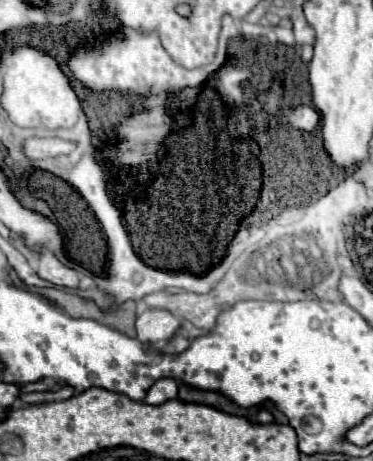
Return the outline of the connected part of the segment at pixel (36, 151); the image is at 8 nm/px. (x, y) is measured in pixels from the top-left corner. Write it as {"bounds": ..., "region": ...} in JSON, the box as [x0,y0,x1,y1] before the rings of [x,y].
{"bounds":[24,138,74,158],"region":[[[48,138],[48,140],[26,140],[24,152],[30,158],[50,158],[56,154],[68,154],[74,146],[60,138]]]}

